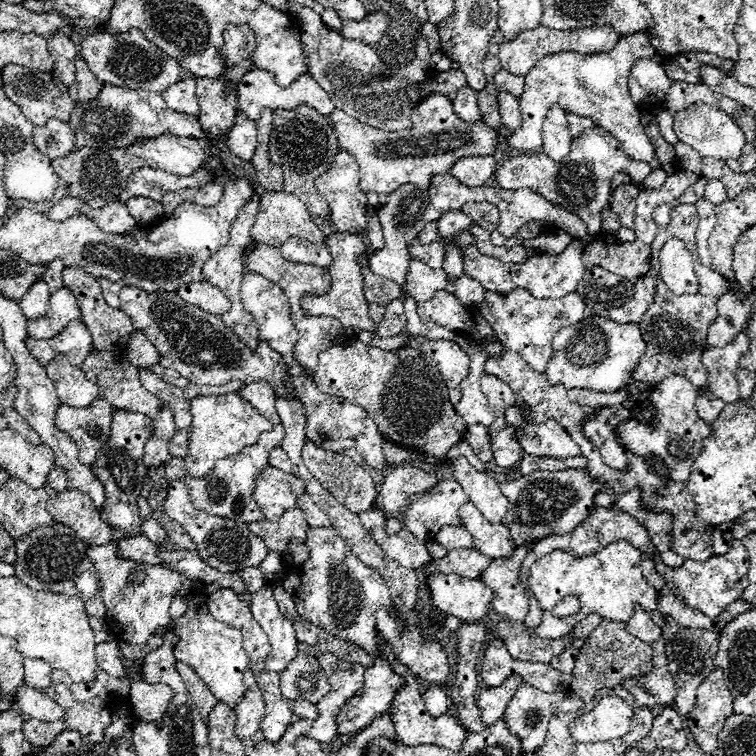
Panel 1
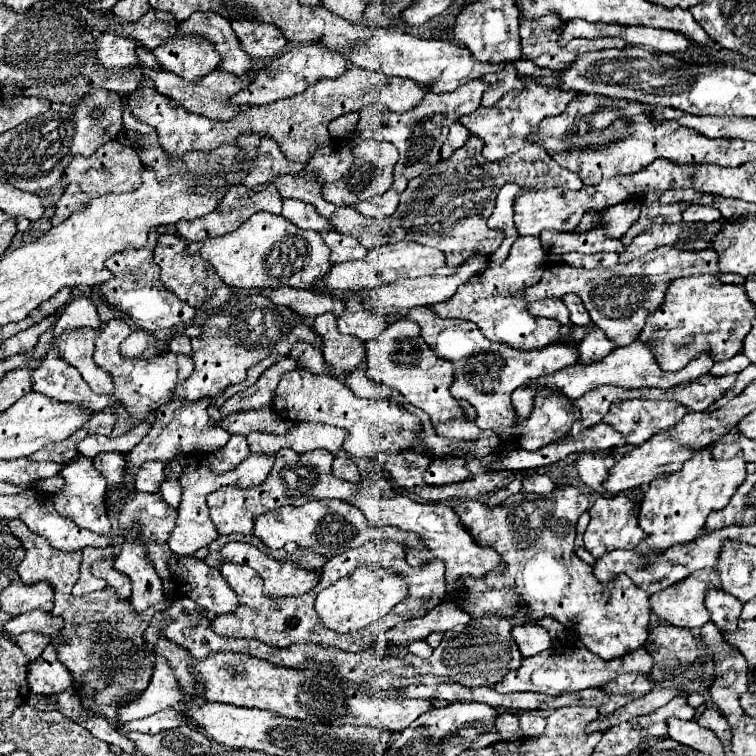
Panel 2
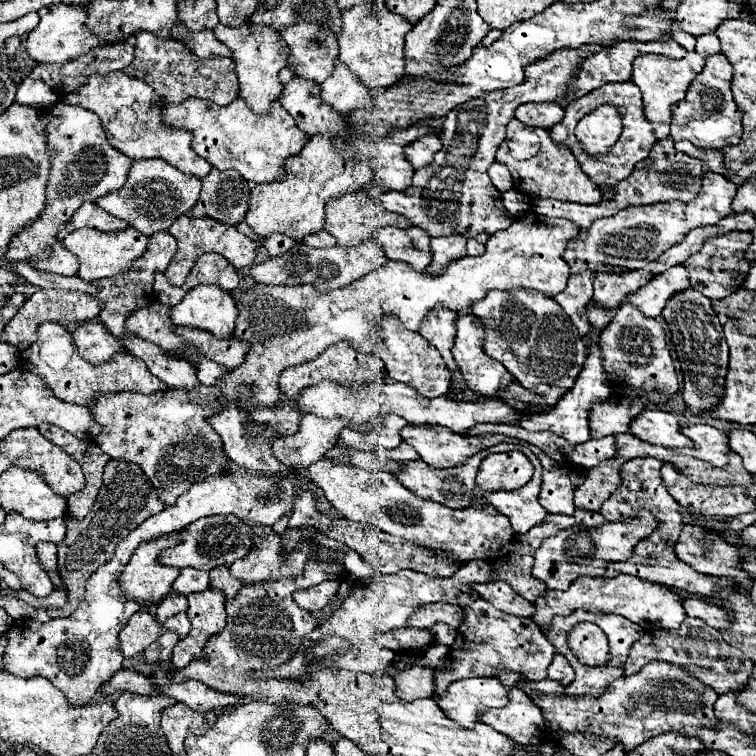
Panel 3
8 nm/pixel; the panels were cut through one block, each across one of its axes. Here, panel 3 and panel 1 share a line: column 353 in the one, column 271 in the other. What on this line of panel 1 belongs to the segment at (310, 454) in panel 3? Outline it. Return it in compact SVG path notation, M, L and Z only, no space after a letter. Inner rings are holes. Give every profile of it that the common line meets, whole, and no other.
M236 392L220 396L196 396L190 400L190 412L192 412L190 452L184 458L184 462L192 478L204 478L214 468L216 460L242 452L242 448L256 444L262 432L272 430L272 422L268 422L262 414L258 414Z

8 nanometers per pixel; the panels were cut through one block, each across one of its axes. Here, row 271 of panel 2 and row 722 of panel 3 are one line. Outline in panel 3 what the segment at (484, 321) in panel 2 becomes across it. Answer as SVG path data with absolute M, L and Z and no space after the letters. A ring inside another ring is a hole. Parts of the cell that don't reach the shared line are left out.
M512 688L510 704L504 706L504 710L486 710L480 718L494 730L524 746L540 744L546 736L540 708L518 688Z

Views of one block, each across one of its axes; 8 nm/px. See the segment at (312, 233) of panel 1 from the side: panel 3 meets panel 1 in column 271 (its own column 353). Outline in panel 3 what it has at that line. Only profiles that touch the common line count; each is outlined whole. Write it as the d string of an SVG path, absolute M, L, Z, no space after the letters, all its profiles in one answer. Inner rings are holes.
M364 192L346 194L342 198L330 200L325 206L324 229L340 242L340 246L358 246L360 240L368 238L372 234L372 230L376 230L376 226L386 226L386 224L390 224L390 226L410 226L408 218L398 216L398 214L390 214L388 210L384 210L384 206L380 202L374 202Z

